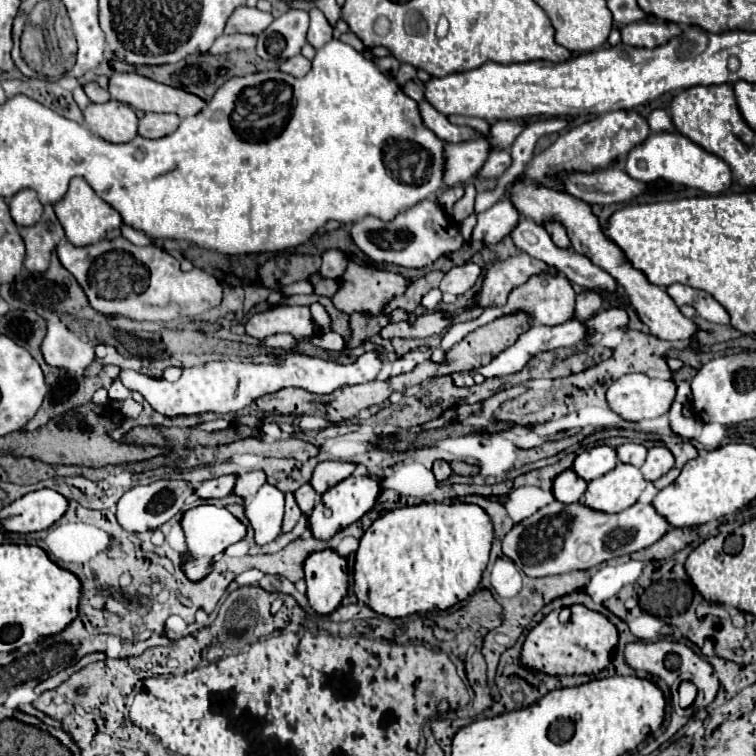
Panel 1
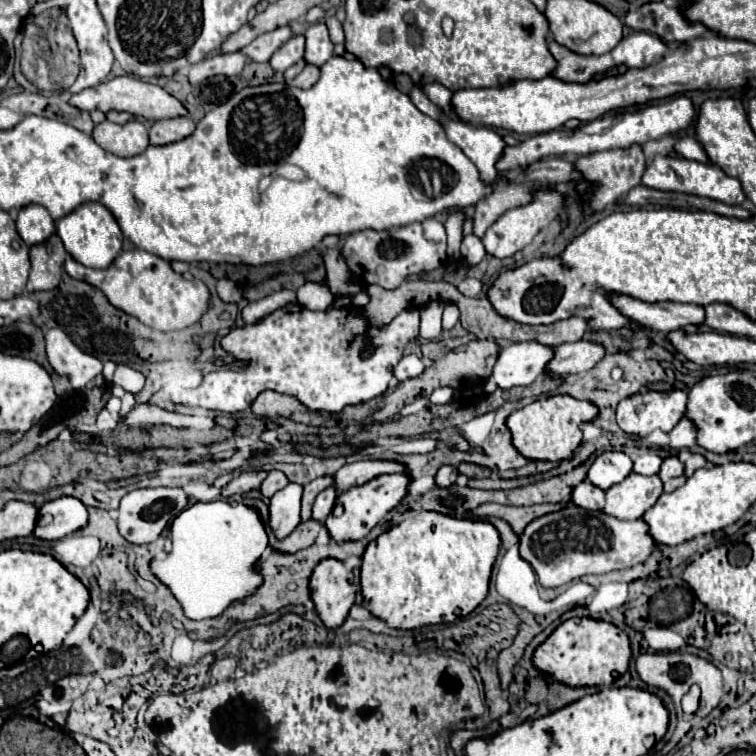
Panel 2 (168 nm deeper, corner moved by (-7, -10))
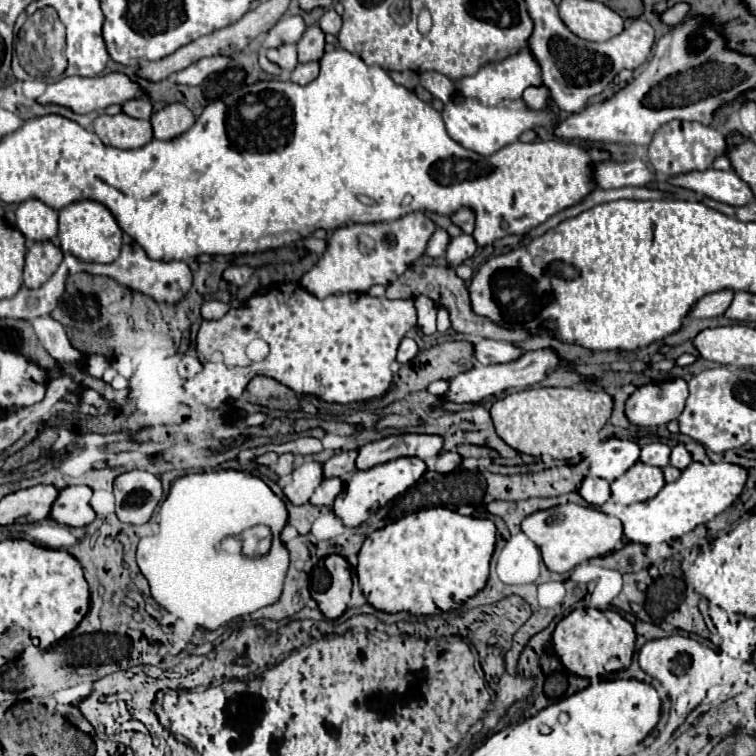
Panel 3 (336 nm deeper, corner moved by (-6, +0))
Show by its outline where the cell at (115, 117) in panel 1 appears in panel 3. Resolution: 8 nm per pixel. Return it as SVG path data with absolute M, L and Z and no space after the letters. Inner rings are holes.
M123 112L117 116L101 114L93 122L93 130L103 144L113 148L123 148L123 150L141 148L153 138L149 120L137 120Z

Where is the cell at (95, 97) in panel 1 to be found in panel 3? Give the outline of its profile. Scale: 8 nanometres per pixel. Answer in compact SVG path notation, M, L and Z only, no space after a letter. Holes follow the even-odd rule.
M133 98L133 100L123 104L123 112L127 116L133 116L133 118L149 120L151 114L153 114L153 104L149 100L145 100L145 98Z

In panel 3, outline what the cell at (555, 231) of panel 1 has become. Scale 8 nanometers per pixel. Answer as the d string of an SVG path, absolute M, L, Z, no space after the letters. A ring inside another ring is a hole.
M461 208L461 210L457 210L457 212L451 216L451 222L453 222L455 226L459 226L465 234L471 234L471 232L473 232L473 224L475 224L475 214L473 214L473 210L469 210L469 208Z

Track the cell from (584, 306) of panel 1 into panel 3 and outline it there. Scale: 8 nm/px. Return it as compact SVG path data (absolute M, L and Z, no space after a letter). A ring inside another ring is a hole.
M411 266L407 268L407 272L403 272L401 280L395 280L393 284L387 286L387 292L385 296L387 298L415 298L415 296L429 296L437 306L443 306L449 310L449 320L451 320L451 328L455 332L461 332L461 334L475 334L475 336L483 336L483 338L493 338L493 340L505 340L505 342L515 342L515 340L525 340L529 338L529 332L527 330L507 330L507 328L501 328L497 324L493 324L491 320L483 318L483 316L477 316L471 306L469 306L469 292L467 292L467 286L465 282L455 274L453 268L449 266Z

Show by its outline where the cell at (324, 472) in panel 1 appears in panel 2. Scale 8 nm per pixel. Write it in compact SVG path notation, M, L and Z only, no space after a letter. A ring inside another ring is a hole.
M364 460L364 462L352 462L342 466L334 474L334 486L336 490L344 492L354 486L366 484L368 480L382 476L382 474L394 474L394 472L404 472L402 464L388 462L388 460Z

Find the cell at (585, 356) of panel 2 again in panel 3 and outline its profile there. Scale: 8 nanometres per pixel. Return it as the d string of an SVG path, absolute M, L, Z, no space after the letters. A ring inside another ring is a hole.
M537 350L537 352L525 352L519 356L519 360L511 360L505 364L491 364L491 366L477 366L473 370L467 370L455 378L449 380L449 388L443 396L445 402L455 402L455 404L475 404L483 402L489 396L495 396L503 390L515 388L515 390L525 390L531 388L533 384L539 384L545 378L547 368L555 368L559 364L559 358L553 350Z

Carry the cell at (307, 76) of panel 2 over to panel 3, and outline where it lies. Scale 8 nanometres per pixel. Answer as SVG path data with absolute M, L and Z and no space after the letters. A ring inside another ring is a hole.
M307 62L307 64L297 64L297 68L291 72L291 80L295 84L309 84L319 76L319 62Z

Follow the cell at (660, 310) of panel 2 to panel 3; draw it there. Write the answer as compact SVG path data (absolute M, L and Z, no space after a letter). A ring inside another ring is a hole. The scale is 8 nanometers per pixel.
M721 290L721 292L713 292L713 294L707 294L705 298L701 298L693 310L691 310L691 316L695 318L711 318L711 316L721 316L731 300L733 300L733 290Z

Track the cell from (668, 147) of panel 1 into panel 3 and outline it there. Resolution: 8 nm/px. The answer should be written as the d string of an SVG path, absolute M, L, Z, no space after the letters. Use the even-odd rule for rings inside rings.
M705 170L705 172L689 172L683 176L669 178L673 186L681 186L687 190L693 190L701 196L707 196L711 200L729 204L729 206L743 206L755 200L753 190L747 182L743 182L735 172L723 172L723 170Z

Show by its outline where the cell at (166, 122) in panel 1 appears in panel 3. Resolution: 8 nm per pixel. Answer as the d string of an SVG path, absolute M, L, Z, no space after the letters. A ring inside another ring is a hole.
M169 104L151 116L153 136L157 140L173 140L187 132L195 122L193 112L185 104Z

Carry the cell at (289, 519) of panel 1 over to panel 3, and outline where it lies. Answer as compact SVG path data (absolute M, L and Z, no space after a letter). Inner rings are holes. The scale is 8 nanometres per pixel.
M349 450L349 452L341 452L333 458L329 458L325 464L323 464L323 476L325 478L333 478L333 476L345 476L345 474L351 474L355 472L355 456L357 456L357 450Z

